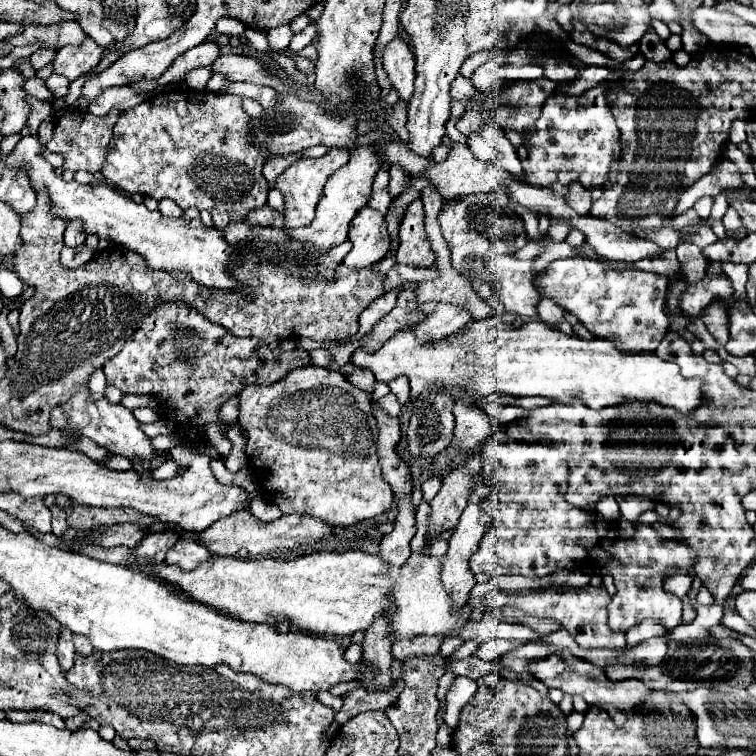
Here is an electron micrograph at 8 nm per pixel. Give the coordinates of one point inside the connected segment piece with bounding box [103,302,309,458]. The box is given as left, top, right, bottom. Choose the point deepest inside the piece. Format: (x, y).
(189, 363)

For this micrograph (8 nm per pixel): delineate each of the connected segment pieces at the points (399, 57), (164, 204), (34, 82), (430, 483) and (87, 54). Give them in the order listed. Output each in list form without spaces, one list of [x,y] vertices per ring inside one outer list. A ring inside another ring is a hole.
[[[395,38],[383,52],[383,66],[391,80],[391,86],[397,90],[399,100],[407,102],[413,94],[413,80],[415,80],[415,60],[409,46]]]
[[[161,200],[159,202],[159,212],[163,216],[169,216],[169,218],[181,218],[183,216],[183,210],[173,200]]]
[[[37,76],[27,79],[24,84],[24,89],[42,102],[46,102],[54,96],[54,94],[45,86],[44,81]]]
[[[429,478],[429,480],[425,480],[423,482],[423,500],[429,504],[431,500],[433,500],[433,496],[439,492],[439,488],[441,488],[441,478]]]
[[[87,38],[79,46],[63,46],[57,50],[53,68],[57,74],[63,74],[69,80],[79,78],[81,74],[89,74],[101,60],[101,46],[93,42],[93,38]]]

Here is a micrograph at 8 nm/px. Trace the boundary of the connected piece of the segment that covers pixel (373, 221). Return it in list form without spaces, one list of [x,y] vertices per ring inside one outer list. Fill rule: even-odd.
[[[363,206],[349,226],[349,242],[353,250],[343,258],[345,266],[367,268],[379,262],[389,250],[389,232],[385,216],[371,206]]]

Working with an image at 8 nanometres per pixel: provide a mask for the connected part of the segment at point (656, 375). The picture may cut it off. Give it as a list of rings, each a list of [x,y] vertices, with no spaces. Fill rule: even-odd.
[[[499,316],[471,320],[463,332],[437,342],[421,342],[413,326],[403,326],[375,352],[359,346],[351,356],[351,364],[371,370],[375,380],[385,384],[399,376],[409,376],[411,398],[441,388],[459,390],[471,398],[485,398],[493,392],[541,396],[561,404],[579,398],[581,404],[593,410],[615,406],[625,400],[655,400],[683,414],[703,402],[701,380],[681,378],[677,364],[663,362],[653,354],[625,356],[607,340],[587,342],[537,320],[525,322],[521,328],[507,326]]]

